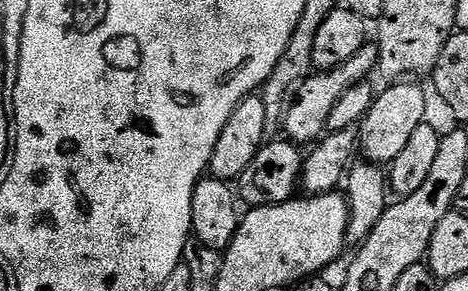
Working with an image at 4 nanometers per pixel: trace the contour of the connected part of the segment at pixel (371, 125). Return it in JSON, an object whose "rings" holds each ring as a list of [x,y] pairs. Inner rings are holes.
{"rings":[[[400,80],[389,90],[384,90],[375,95],[372,100],[372,107],[366,112],[366,116],[358,127],[360,131],[359,153],[367,161],[381,167],[387,167],[394,160],[398,160],[406,148],[410,136],[414,136],[419,126],[425,125],[428,114],[428,94],[420,86],[415,86],[415,81]]]}

